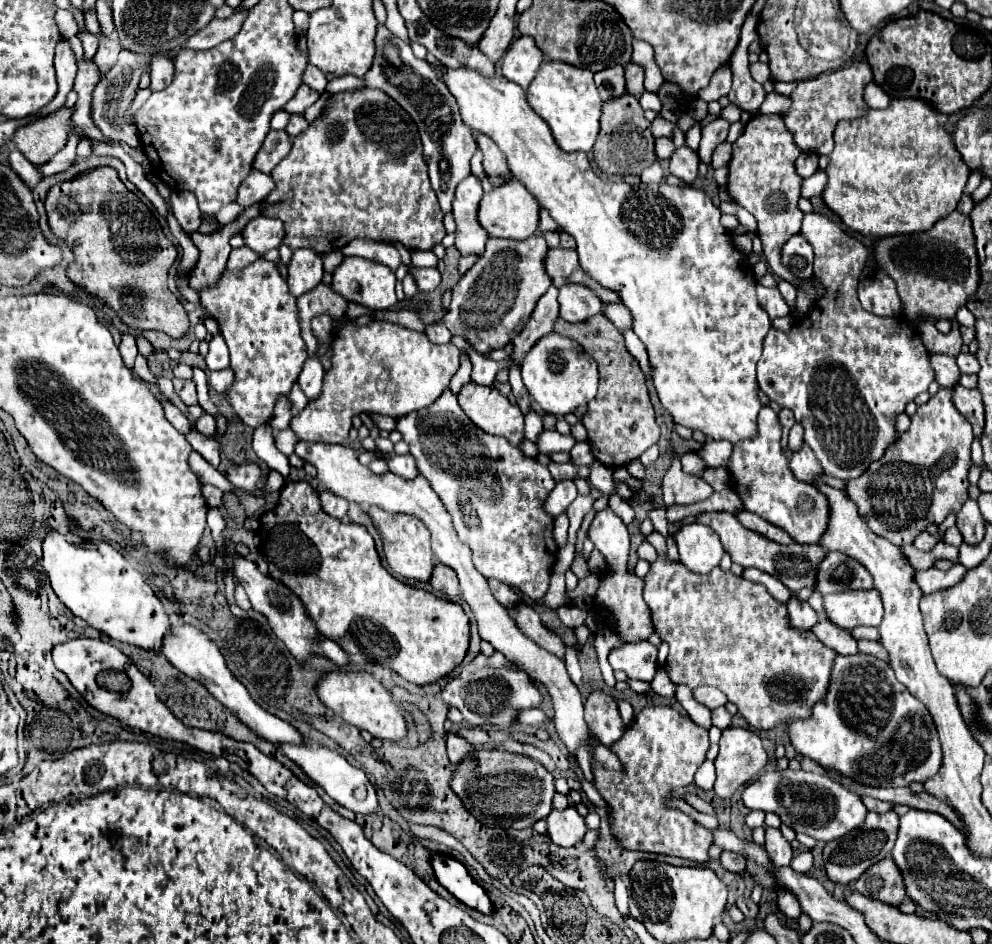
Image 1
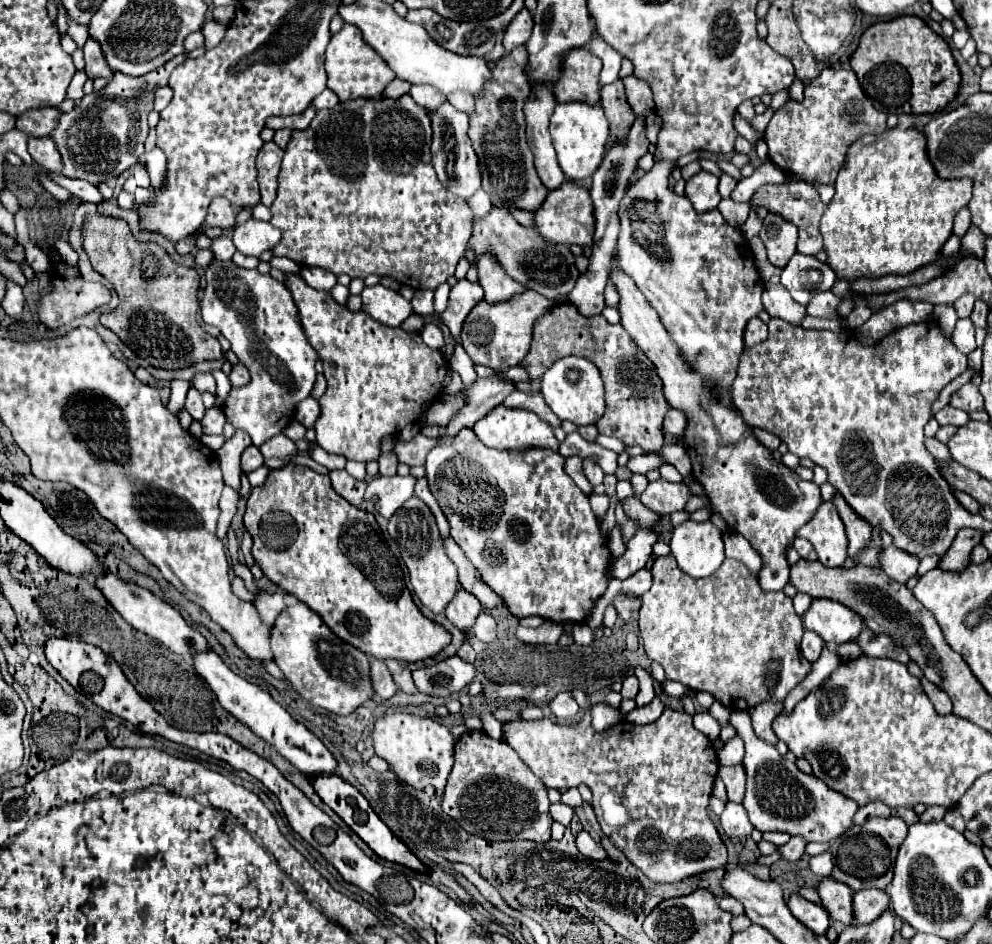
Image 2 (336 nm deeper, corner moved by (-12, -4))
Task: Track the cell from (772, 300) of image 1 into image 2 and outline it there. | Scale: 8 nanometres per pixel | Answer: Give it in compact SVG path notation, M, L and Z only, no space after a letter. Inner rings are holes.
M752 318L748 322L748 328L744 330L744 342L746 342L746 348L750 348L752 344L760 344L764 342L768 336L768 326L760 320L760 318Z

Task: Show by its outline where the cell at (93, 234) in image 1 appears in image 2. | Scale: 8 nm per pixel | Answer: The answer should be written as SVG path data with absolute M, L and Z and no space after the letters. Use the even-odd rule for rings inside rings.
M90 212L84 216L82 246L84 246L84 252L88 254L94 270L100 272L112 284L112 288L116 290L116 294L120 298L118 308L108 314L102 314L100 322L106 328L110 328L112 332L116 332L120 336L120 340L124 344L128 344L140 358L144 358L154 368L172 368L172 370L192 366L200 360L222 358L220 342L214 336L206 334L196 320L196 314L198 314L196 290L200 286L200 276L194 268L176 264L170 258L170 254L154 242L138 242L132 236L132 230L126 220L108 216L108 214L100 214L100 212Z

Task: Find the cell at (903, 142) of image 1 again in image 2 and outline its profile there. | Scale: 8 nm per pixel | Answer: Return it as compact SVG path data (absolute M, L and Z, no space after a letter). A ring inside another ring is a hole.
M896 126L878 136L860 136L848 148L846 162L840 168L834 186L836 194L820 220L820 232L824 238L824 250L828 252L828 266L840 278L850 280L858 276L878 278L884 274L908 274L934 262L952 234L956 212L970 202L974 182L970 178L940 178L928 158L924 132L914 126L906 130Z

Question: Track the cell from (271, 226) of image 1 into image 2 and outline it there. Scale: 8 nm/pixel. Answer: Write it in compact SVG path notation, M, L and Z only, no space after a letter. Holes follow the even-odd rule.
M248 220L234 228L234 246L244 256L260 256L262 252L274 248L282 238L280 230L270 222Z

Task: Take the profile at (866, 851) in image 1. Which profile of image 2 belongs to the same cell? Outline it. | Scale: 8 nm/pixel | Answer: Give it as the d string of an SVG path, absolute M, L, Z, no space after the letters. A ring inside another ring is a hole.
M898 816L876 818L876 820L868 820L868 824L864 826L852 826L848 832L844 832L844 836L830 842L830 852L834 860L834 868L830 876L850 886L854 892L866 888L886 888L892 882L892 870L894 870L898 846L906 838L906 832L908 826Z

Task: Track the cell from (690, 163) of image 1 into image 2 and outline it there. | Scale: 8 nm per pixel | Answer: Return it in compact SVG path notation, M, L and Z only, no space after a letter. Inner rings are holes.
M698 172L686 182L686 198L692 202L696 212L708 212L722 200L718 194L718 178L710 172Z

